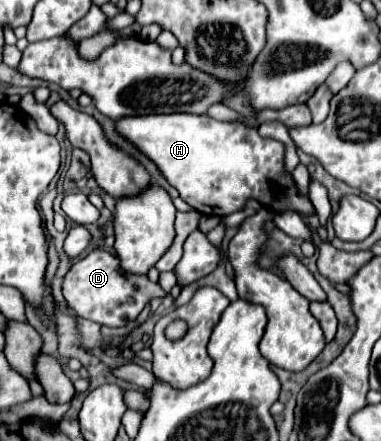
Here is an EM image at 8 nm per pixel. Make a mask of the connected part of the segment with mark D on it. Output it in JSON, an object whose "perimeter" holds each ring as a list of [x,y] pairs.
{"perimeter":[[[95,248],[89,256],[75,262],[63,280],[63,296],[69,308],[77,316],[103,326],[125,326],[127,322],[139,316],[143,306],[153,296],[163,296],[163,294],[165,292],[147,276],[123,272],[119,258],[103,248]]]}

